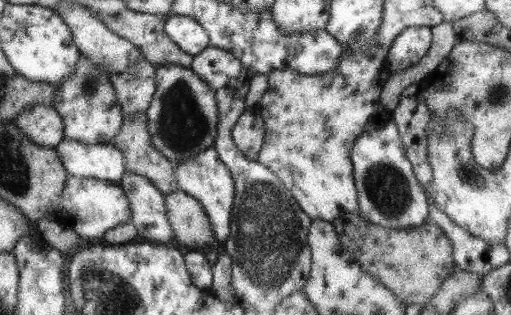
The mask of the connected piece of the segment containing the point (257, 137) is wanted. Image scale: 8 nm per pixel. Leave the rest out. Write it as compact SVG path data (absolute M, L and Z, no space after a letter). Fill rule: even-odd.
M254 107L247 109L232 127L231 133L236 148L248 160L258 161L265 139L265 122L261 112L254 110Z

